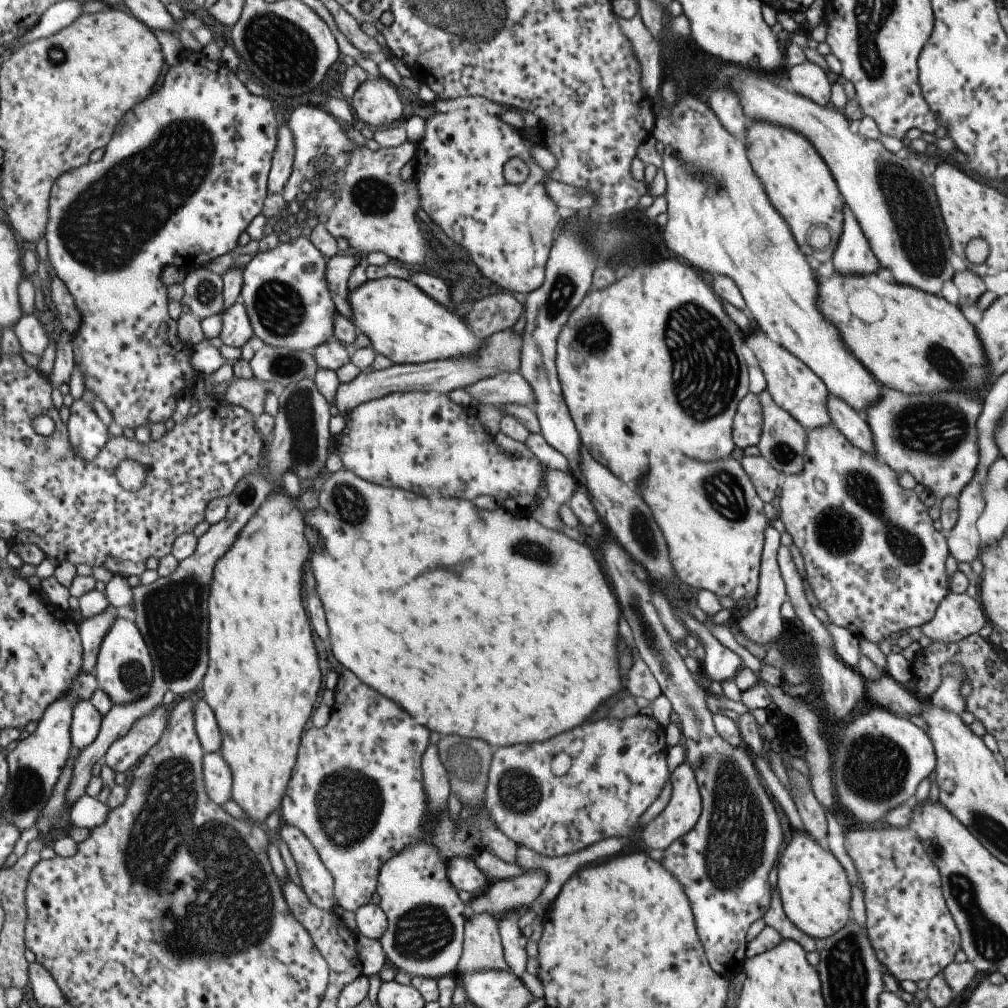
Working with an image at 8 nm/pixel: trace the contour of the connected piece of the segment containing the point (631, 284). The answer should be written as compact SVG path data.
M665 258L657 260L651 264L639 264L633 266L629 274L619 278L607 288L601 290L591 290L577 304L577 308L569 314L567 322L561 326L557 334L555 367L556 376L560 385L563 401L565 402L569 417L579 436L581 445L591 454L595 462L605 466L619 482L623 482L627 488L639 494L639 476L653 466L653 462L659 456L665 454L685 454L695 460L715 460L715 458L725 458L732 452L734 445L732 442L732 419L736 412L736 407L748 390L748 367L741 355L741 344L743 334L739 328L727 318L723 312L721 304L709 290L707 279L694 273L689 267L681 266L676 260Z

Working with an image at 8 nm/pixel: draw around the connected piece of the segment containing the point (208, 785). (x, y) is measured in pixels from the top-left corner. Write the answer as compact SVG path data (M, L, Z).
M219 753L201 756L201 780L207 798L214 804L225 804L231 799L231 772Z

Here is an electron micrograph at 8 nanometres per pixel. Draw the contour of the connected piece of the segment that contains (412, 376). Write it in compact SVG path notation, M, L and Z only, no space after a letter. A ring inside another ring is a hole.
M510 328L495 332L487 338L479 354L461 358L461 360L439 360L423 364L392 365L379 371L365 371L358 374L351 382L340 384L335 392L333 405L341 412L351 412L359 404L392 394L409 394L409 392L439 392L439 394L464 388L481 378L496 376L503 372L519 370L519 350L521 350L521 333L513 334Z

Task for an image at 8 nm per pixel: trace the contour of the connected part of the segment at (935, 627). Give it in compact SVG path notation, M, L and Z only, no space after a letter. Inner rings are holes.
M947 593L937 604L933 618L921 628L921 634L933 641L958 642L989 624L979 602L965 593Z

